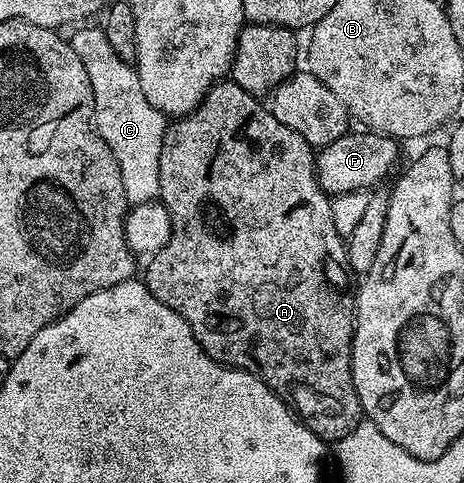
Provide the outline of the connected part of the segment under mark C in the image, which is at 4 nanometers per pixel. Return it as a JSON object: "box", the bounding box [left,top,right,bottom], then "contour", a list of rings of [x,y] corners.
{"box":[69,26,168,205],"contour":[[[79,26],[69,39],[77,58],[85,62],[85,74],[89,74],[89,86],[93,86],[95,130],[113,150],[117,166],[121,166],[121,186],[125,186],[128,205],[149,203],[159,194],[159,163],[161,142],[167,133],[168,117],[153,107],[141,91],[139,70],[130,60],[122,60],[113,50],[102,27]]]}

